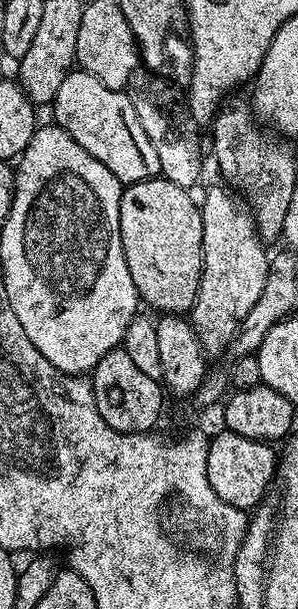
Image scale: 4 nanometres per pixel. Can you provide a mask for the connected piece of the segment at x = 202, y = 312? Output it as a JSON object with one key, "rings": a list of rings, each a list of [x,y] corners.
{"rings":[[[217,184],[200,201],[204,227],[202,274],[194,307],[188,314],[202,350],[211,358],[221,358],[225,354],[232,343],[232,335],[236,335],[240,323],[244,323],[244,315],[248,315],[248,311],[252,311],[252,303],[260,299],[271,262],[268,253],[266,257],[267,246],[254,226],[254,214],[245,200],[225,184]]]}

